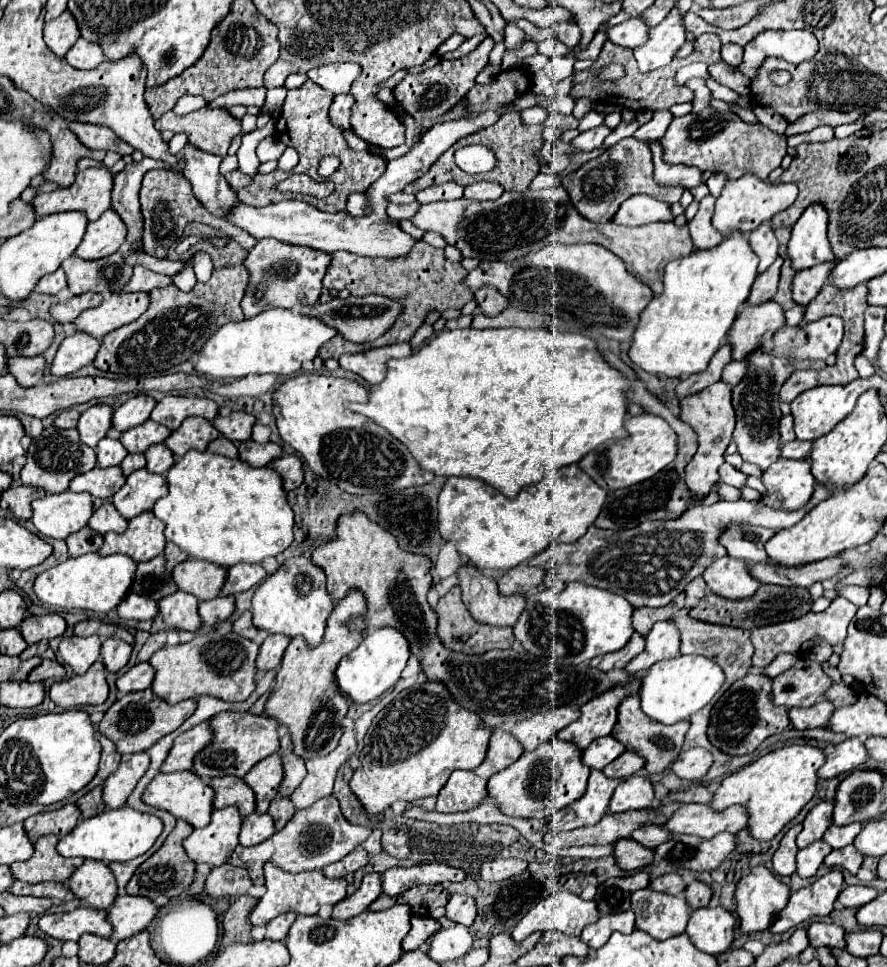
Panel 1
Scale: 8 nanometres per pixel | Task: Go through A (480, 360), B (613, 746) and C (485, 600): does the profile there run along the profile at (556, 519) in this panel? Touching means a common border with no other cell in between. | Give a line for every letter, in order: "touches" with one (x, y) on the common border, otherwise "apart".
A: touches (519, 490)
B: apart
C: touches (472, 566)

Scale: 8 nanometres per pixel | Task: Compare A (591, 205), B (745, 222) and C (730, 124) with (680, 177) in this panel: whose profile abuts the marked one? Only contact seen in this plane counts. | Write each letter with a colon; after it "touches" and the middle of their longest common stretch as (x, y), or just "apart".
A: touches (667, 185)
B: apart
C: touches (678, 163)

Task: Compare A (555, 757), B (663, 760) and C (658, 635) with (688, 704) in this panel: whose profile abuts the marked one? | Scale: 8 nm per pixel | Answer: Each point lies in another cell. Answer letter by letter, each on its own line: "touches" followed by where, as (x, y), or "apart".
A: apart
B: touches (654, 719)
C: touches (662, 660)

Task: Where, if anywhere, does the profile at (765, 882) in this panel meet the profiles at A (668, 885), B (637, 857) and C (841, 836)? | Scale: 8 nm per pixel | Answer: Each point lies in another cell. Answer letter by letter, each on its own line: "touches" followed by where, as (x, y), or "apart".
A: apart
B: apart
C: apart

